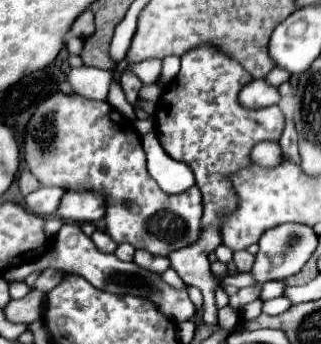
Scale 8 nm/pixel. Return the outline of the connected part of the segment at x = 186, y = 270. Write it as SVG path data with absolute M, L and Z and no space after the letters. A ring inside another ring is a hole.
M201 45L181 57L179 75L165 87L157 101L155 135L169 157L187 163L197 175L197 187L203 193L203 223L201 237L187 249L169 255L171 267L179 273L187 287L197 287L203 293L203 323L217 323L215 287L219 285L209 269L207 255L221 245L221 225L233 209L237 209L237 193L231 185L233 173L251 165L251 149L261 141L279 141L285 115L277 109L245 109L239 103L239 91L253 77L235 61L217 53L211 45Z

